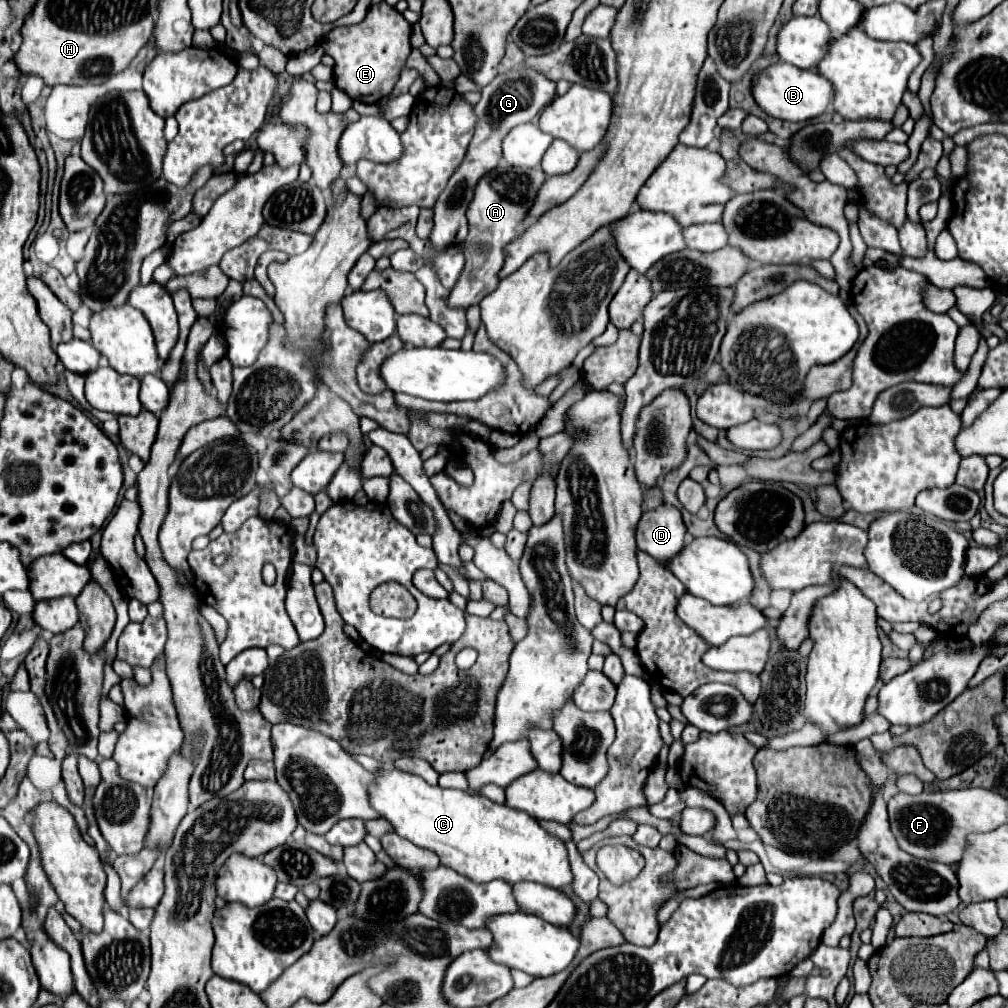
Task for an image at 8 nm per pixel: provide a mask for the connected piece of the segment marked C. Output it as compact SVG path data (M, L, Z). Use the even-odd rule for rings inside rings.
M385 766L373 772L373 782L367 790L371 806L393 826L395 834L415 846L437 852L443 866L451 866L473 882L501 878L509 884L537 882L557 890L573 884L565 842L549 834L537 818L531 818L523 810L495 804L467 790L429 786L415 774Z

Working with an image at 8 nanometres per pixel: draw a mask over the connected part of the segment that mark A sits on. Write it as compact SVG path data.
M499 164L493 172L489 172L475 188L473 202L467 210L469 220L469 236L465 240L465 268L451 290L449 306L469 308L471 304L481 302L483 296L491 294L499 284L499 270L505 262L505 246L513 242L519 234L517 228L527 218L527 210L535 202L535 194L539 186L543 186L545 174L541 168L515 168L507 164Z

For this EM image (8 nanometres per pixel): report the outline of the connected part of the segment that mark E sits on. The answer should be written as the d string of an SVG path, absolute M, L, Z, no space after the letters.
M385 2L371 6L363 22L355 26L333 28L323 40L323 50L335 60L335 86L343 90L351 100L359 100L361 96L361 102L367 104L375 104L385 98L395 86L399 72L411 52L409 36L411 24L403 18L401 12Z

